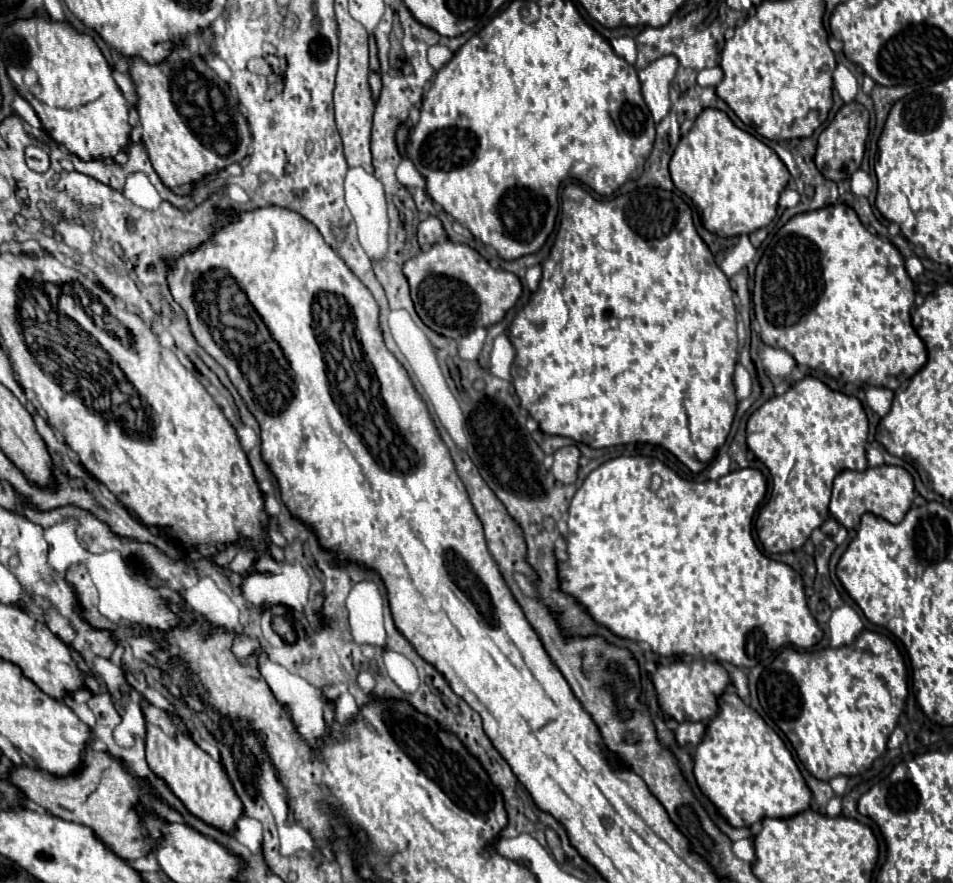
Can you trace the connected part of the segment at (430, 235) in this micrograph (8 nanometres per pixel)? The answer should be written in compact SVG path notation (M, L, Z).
M437 216L425 218L425 220L419 224L417 238L419 238L421 248L423 248L423 250L429 250L435 242L439 242L441 238L445 238L445 230L443 230L441 220L439 220Z

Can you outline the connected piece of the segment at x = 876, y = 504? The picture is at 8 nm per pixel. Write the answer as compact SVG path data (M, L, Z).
M883 464L877 468L867 468L863 472L851 472L851 470L841 472L833 482L833 496L829 510L831 516L847 530L851 530L851 526L855 526L865 512L871 512L893 524L899 524L907 514L907 510L911 508L913 498L915 498L913 476L901 466Z

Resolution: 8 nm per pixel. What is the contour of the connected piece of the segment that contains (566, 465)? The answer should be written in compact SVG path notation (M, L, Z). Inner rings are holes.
M563 446L555 452L555 462L551 466L551 472L555 474L555 480L563 484L573 484L577 480L577 470L579 470L579 458L581 452L577 446Z

